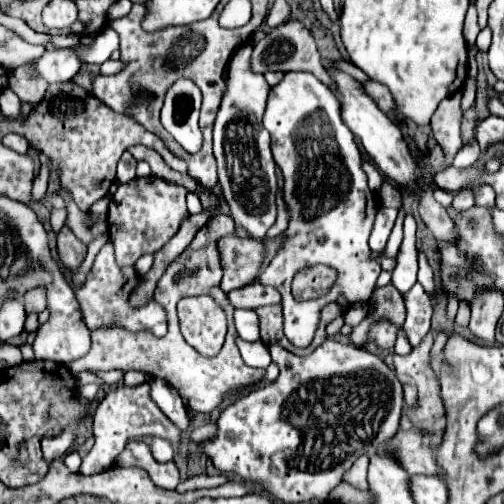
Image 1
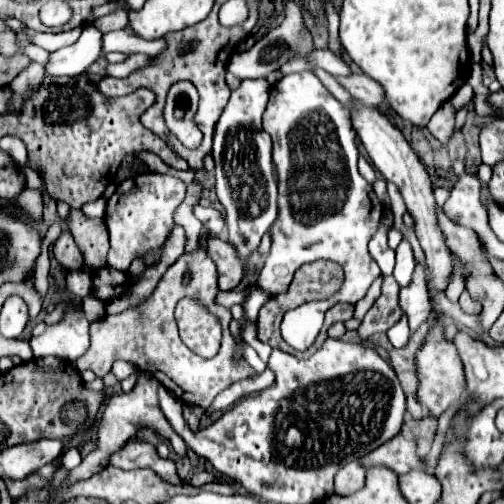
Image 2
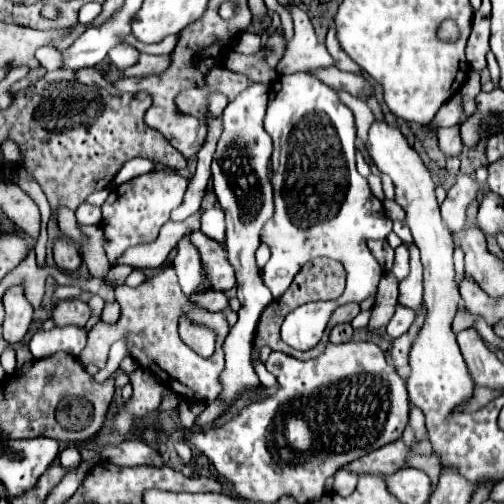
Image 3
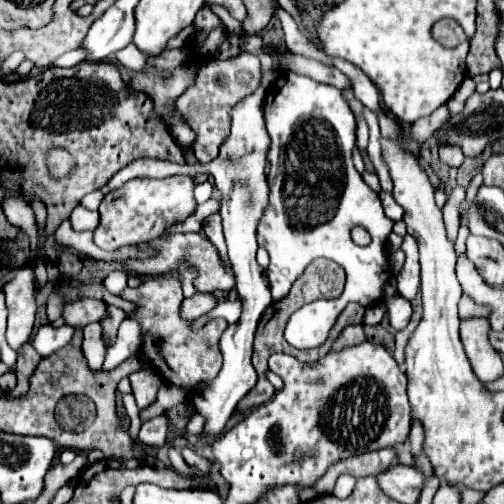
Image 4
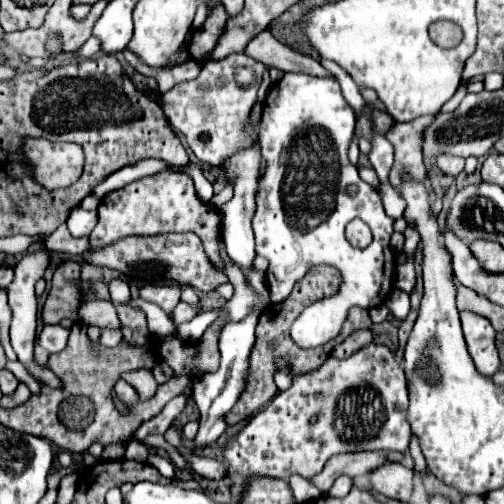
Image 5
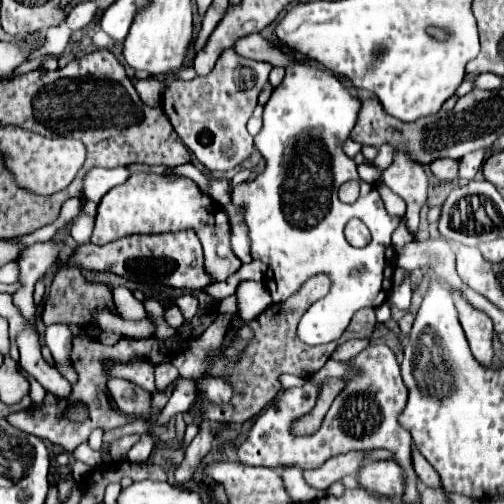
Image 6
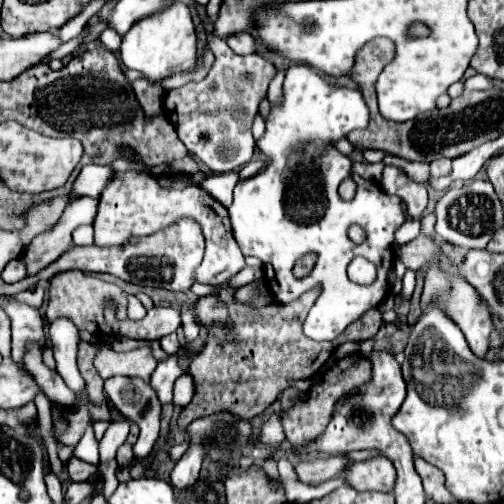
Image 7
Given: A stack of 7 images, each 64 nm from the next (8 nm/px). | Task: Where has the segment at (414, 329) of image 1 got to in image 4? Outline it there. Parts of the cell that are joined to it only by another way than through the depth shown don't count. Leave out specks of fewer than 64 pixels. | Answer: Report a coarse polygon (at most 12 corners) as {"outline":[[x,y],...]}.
{"outline":[[410,234],[406,264],[396,276],[398,294],[412,302],[420,292],[418,246]]}

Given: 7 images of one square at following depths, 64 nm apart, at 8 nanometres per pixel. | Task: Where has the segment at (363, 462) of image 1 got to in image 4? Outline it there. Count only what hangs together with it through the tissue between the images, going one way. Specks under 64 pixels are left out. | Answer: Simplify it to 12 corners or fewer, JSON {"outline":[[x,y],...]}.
{"outline":[[342,474],[336,480],[332,494],[348,498],[356,478]]}

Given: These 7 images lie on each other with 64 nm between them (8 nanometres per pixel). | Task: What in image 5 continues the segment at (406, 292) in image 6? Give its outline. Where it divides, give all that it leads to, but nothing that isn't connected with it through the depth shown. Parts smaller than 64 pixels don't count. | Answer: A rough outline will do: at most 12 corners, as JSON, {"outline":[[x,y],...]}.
{"outline":[[392,290],[386,306],[394,320],[402,322],[410,312],[410,298]]}

